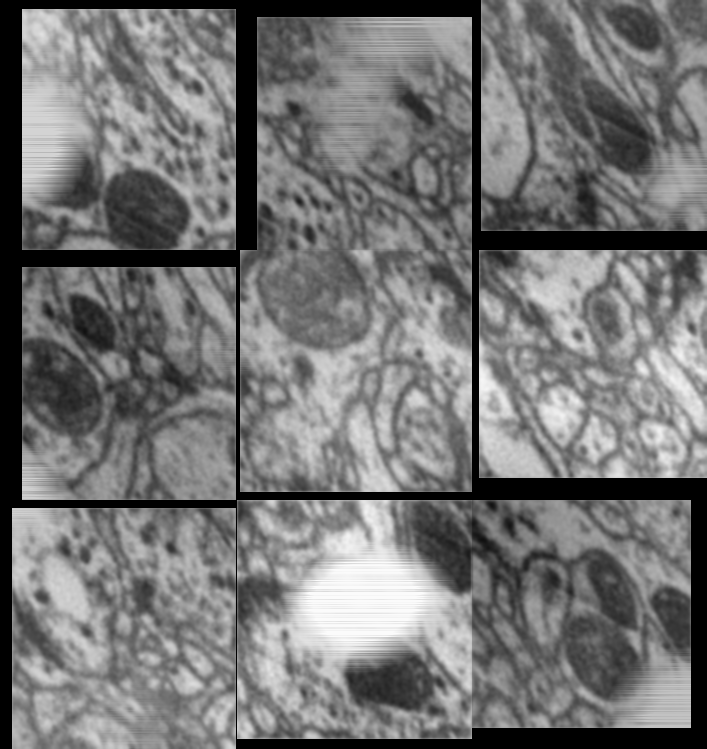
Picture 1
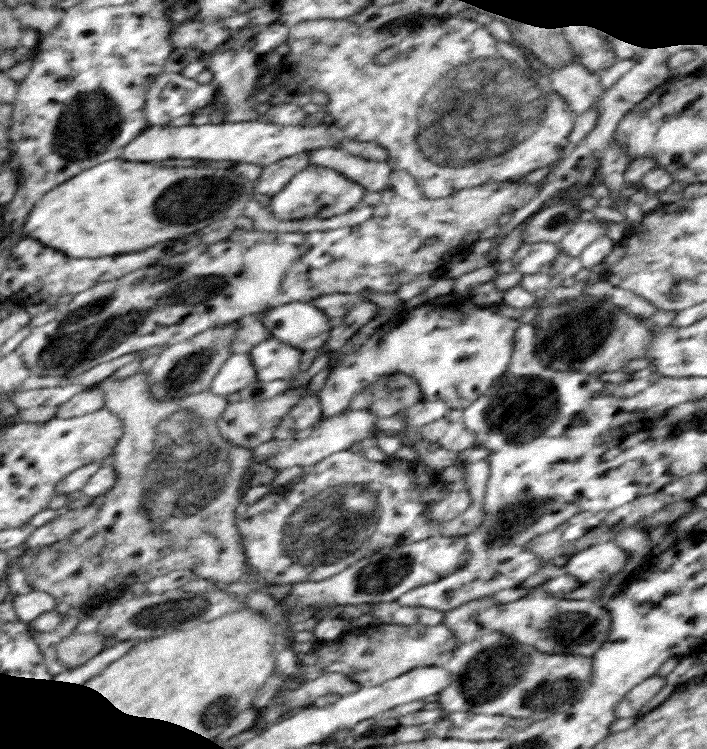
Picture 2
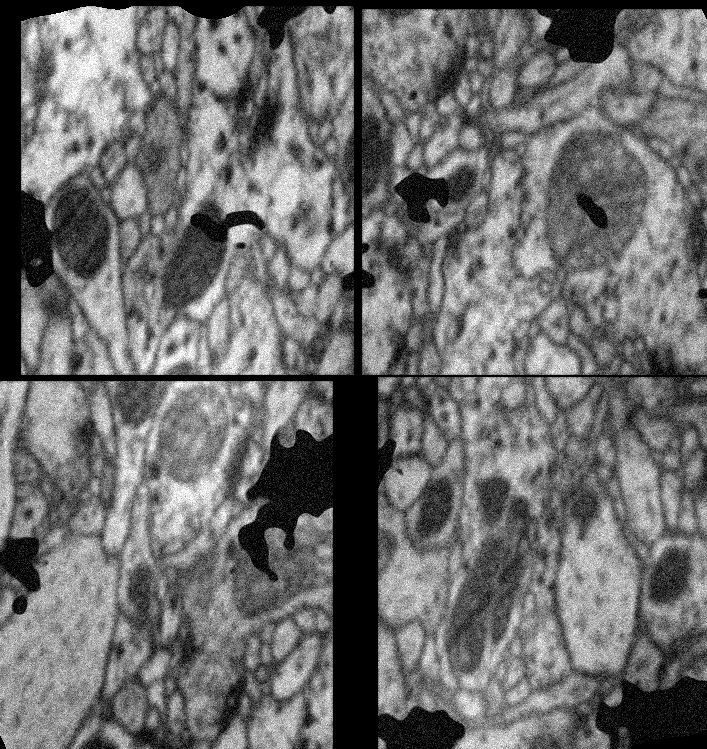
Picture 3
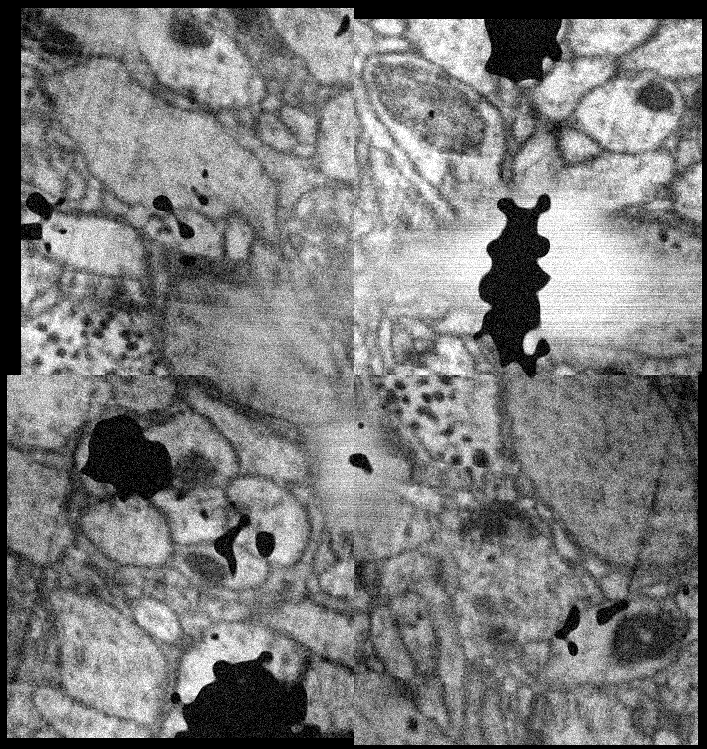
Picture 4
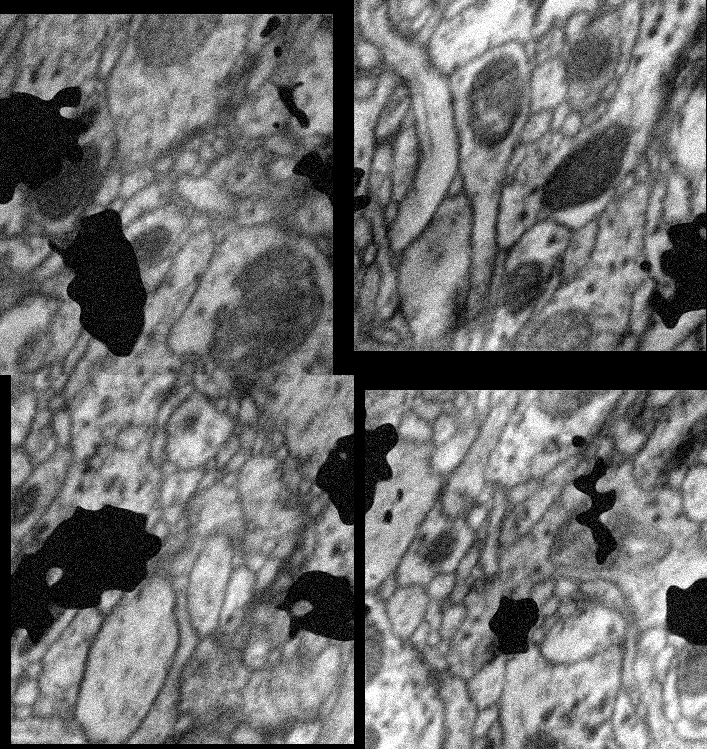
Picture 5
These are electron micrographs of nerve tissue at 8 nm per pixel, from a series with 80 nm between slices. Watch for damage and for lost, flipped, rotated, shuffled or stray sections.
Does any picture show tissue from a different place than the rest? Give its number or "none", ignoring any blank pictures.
4

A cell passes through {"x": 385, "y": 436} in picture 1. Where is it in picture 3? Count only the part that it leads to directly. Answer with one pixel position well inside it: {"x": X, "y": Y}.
{"x": 554, "y": 321}

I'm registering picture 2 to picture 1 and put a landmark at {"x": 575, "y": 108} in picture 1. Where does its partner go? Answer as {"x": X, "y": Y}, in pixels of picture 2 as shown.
{"x": 109, "y": 308}

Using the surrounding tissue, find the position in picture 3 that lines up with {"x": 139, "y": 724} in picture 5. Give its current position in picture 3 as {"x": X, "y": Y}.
{"x": 634, "y": 654}

